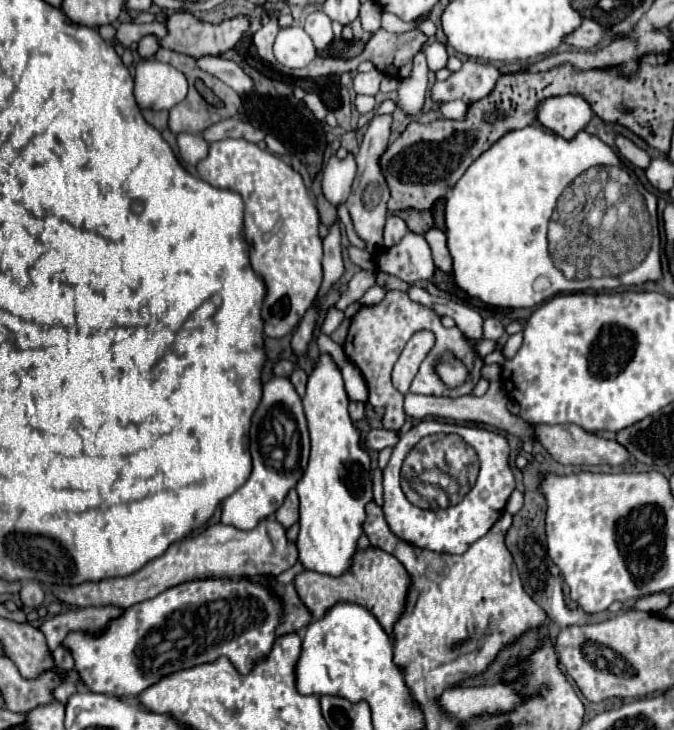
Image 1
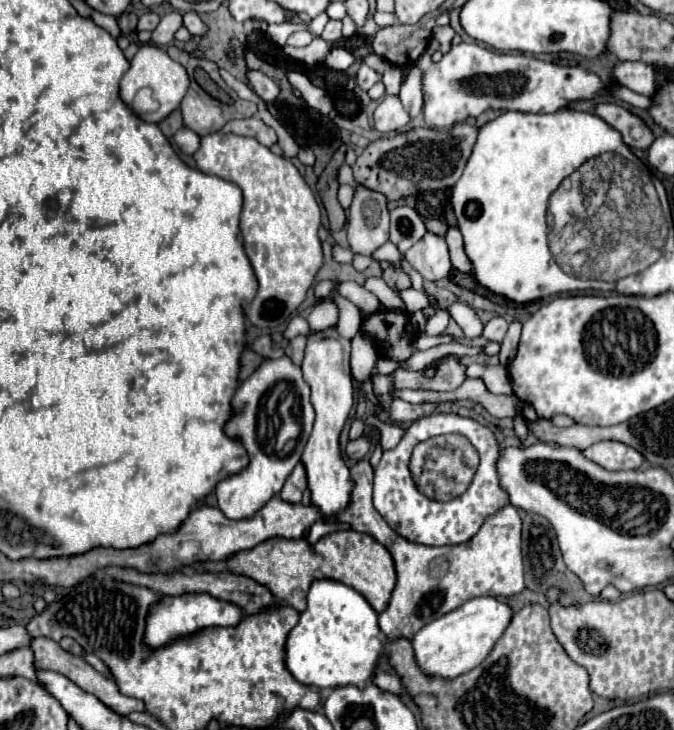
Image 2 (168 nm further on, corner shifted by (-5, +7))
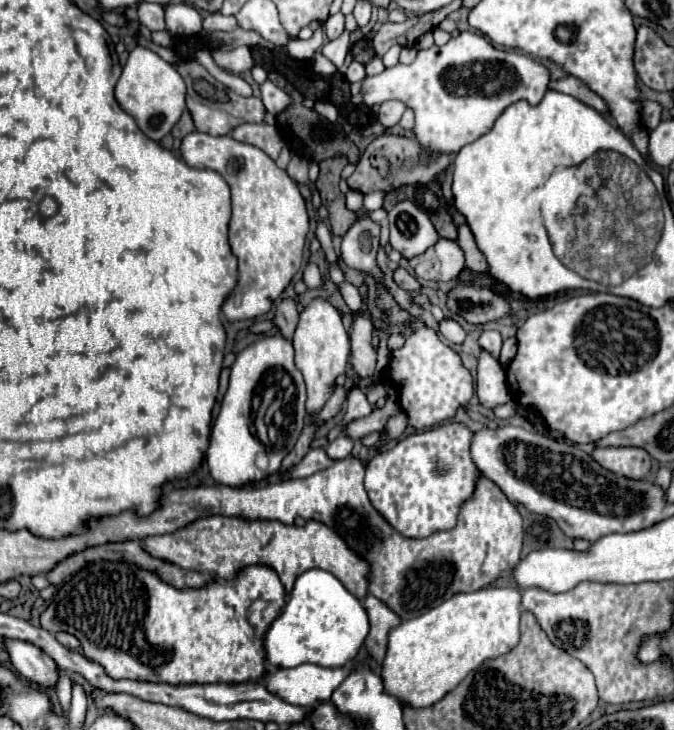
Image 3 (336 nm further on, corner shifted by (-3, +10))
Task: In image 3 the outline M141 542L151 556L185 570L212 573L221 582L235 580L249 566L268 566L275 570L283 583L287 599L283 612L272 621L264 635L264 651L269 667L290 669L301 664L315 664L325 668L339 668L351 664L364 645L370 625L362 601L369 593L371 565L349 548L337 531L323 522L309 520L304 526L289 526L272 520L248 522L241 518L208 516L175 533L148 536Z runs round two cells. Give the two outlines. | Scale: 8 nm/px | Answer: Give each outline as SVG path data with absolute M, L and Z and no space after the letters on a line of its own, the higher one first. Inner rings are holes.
M208 516L175 533L148 536L141 542L151 556L185 570L212 573L221 582L235 580L249 566L268 566L279 575L287 598L299 575L313 568L331 572L359 601L364 601L369 593L369 562L349 548L337 531L316 520L309 520L304 526L289 526L272 520L248 522L241 518Z
M306 570L295 580L292 592L284 603L283 612L276 617L264 635L267 665L278 669L297 668L301 664L315 664L325 668L339 668L351 664L370 630L367 612L359 599L328 570Z

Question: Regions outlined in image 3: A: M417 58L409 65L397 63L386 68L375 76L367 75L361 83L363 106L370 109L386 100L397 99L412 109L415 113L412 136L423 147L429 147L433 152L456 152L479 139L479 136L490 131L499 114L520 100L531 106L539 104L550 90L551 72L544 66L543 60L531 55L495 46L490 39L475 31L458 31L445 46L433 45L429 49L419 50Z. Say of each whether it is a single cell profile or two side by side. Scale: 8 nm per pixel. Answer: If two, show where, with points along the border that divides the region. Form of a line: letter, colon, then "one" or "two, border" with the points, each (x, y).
A: one

